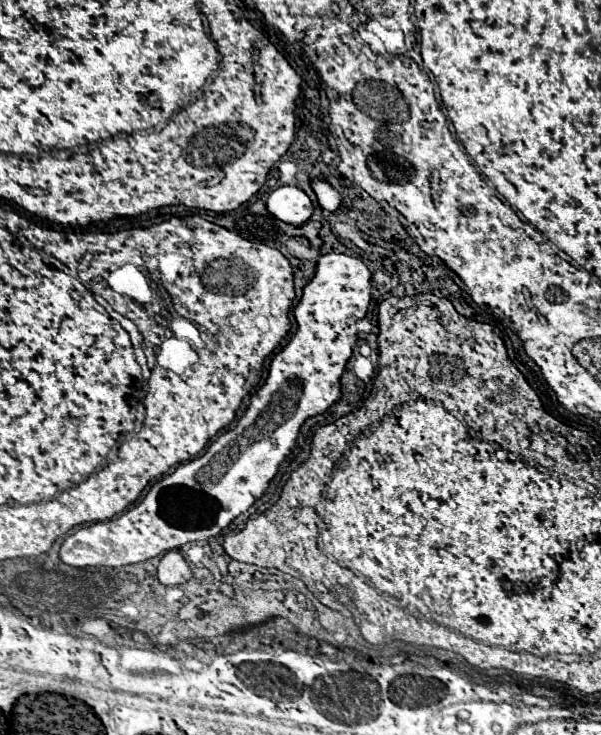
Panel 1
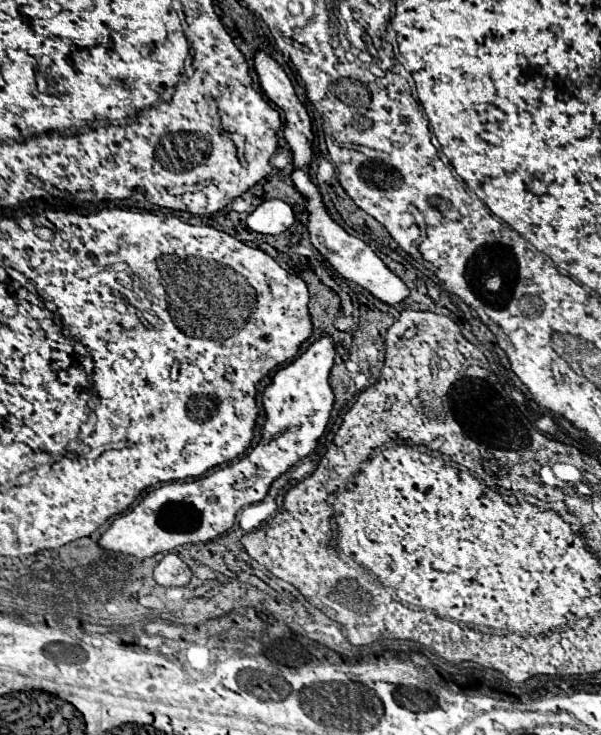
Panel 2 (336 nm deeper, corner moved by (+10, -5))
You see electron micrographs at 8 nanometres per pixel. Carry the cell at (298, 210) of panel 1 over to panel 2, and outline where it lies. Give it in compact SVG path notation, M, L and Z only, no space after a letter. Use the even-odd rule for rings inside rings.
M267 199L247 217L247 227L255 233L275 235L287 231L293 225L293 221L295 213L291 205L287 205L281 199Z

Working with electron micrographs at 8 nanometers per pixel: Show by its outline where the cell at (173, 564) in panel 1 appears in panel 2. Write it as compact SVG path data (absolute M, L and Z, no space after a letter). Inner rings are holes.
M167 553L155 567L153 579L163 587L183 587L191 581L191 569L175 553Z

